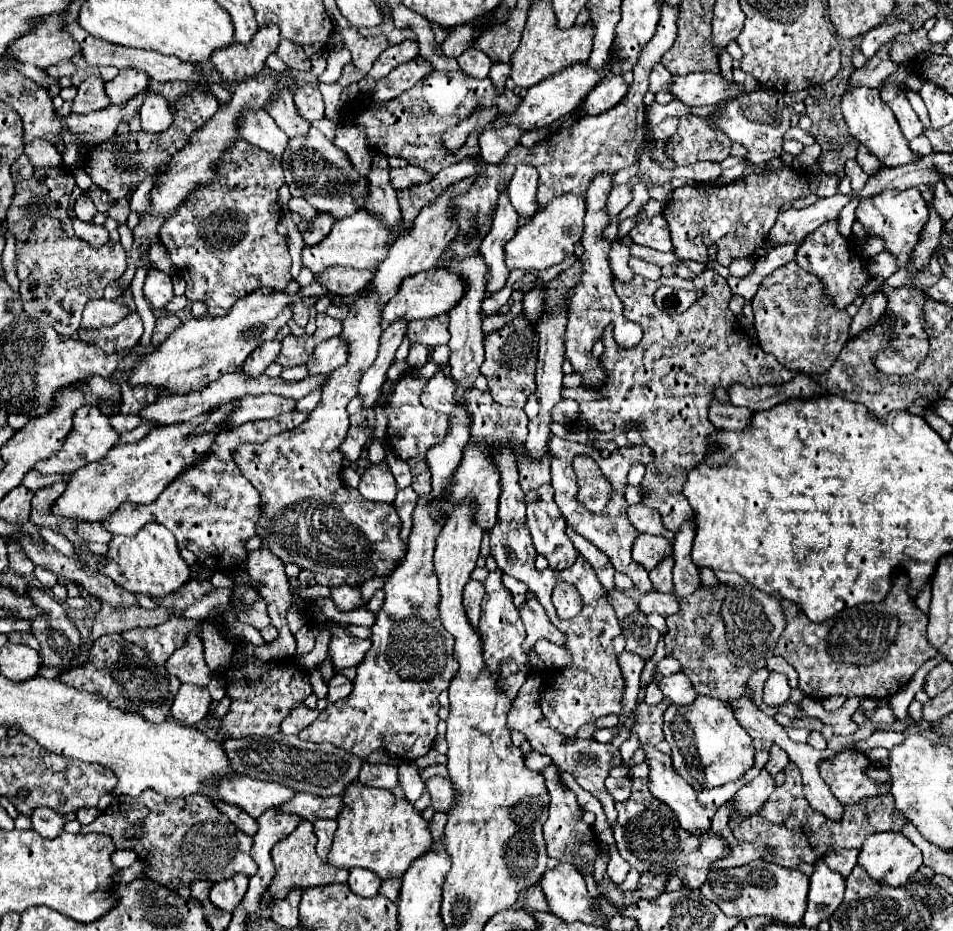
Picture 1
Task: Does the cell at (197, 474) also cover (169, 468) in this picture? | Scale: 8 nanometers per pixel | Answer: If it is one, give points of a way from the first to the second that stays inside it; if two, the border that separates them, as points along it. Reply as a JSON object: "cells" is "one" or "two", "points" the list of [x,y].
{"cells":"two","points":[[150,503],[155,501],[162,494],[162,491],[183,470],[191,467],[199,460],[203,460],[215,439]]}

